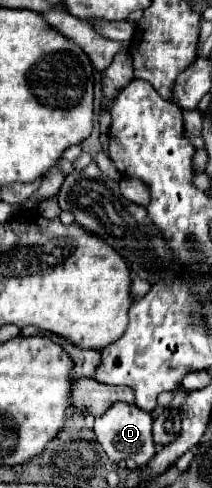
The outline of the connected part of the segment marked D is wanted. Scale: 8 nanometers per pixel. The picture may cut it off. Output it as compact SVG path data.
M115 403L103 417L95 419L95 435L113 463L119 463L123 459L133 459L139 467L143 467L155 455L151 425L153 417L149 413L143 413L141 409L135 409L135 405L129 403Z

